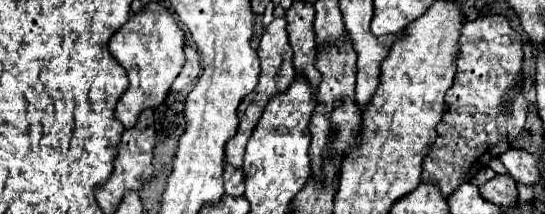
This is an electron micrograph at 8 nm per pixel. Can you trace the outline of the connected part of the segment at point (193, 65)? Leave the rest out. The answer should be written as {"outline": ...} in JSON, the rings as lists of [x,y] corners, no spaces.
{"outline":[[[185,45],[185,65],[181,69],[181,73],[177,75],[177,79],[171,85],[171,91],[181,91],[183,87],[187,87],[189,83],[193,83],[201,73],[201,63],[199,63],[199,53],[195,49],[191,49],[189,45]]]}

